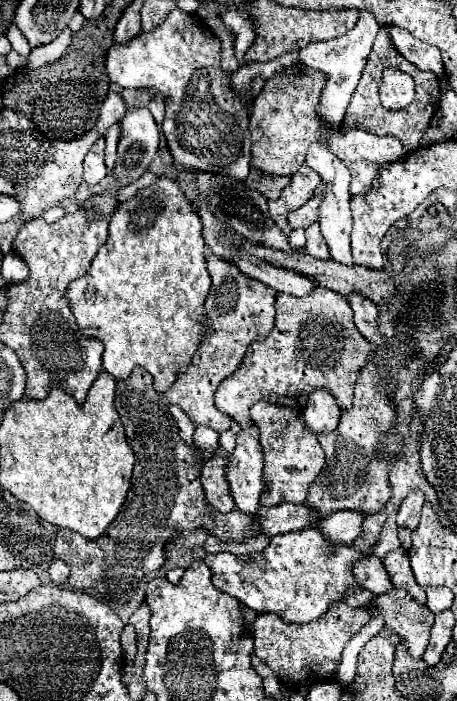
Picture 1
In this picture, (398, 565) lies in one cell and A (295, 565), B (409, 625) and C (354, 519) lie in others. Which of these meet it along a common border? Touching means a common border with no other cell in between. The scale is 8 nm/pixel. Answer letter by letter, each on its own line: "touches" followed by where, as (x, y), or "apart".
A: apart
B: touches (410, 594)
C: apart

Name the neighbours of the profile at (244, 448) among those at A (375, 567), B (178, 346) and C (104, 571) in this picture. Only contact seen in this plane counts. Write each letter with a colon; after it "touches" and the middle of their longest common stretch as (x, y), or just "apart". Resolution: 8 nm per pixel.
A: apart
B: apart
C: touches (242, 511)

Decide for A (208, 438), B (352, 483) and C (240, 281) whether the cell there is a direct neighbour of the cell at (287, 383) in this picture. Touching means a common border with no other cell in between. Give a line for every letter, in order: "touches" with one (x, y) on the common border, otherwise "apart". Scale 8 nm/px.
A: apart
B: touches (354, 389)
C: touches (242, 362)

